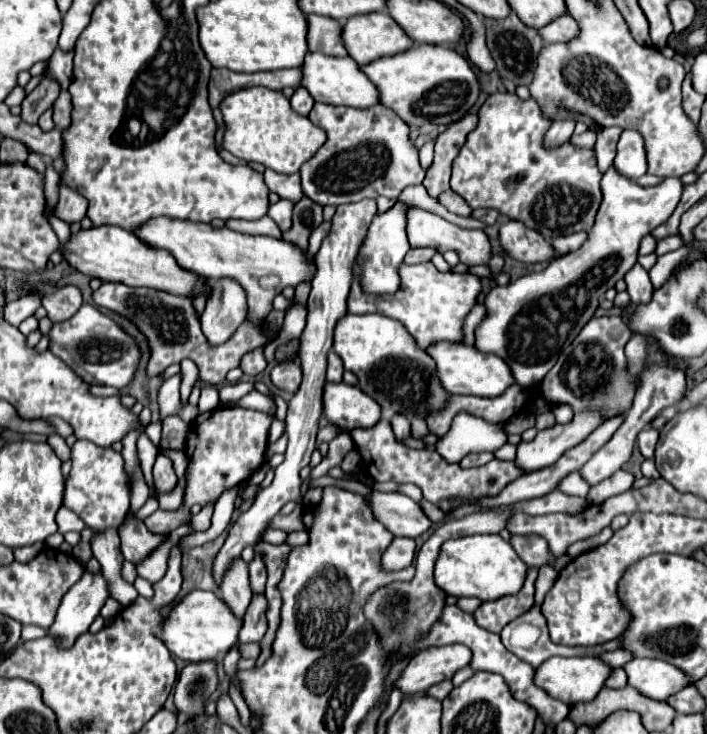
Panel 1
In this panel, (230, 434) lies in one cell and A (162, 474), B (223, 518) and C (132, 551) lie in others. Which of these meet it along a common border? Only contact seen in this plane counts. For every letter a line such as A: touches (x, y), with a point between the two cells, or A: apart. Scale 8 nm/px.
A: touches (171, 462)
B: touches (223, 491)
C: touches (150, 530)

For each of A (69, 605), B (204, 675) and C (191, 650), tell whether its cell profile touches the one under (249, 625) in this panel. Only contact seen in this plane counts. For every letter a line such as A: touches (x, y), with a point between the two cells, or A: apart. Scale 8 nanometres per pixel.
A: apart
B: apart
C: touches (240, 630)

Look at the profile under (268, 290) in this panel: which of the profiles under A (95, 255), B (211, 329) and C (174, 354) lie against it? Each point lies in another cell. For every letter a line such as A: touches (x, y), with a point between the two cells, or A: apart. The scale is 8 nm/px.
A: touches (171, 254)
B: touches (241, 288)
C: touches (253, 324)

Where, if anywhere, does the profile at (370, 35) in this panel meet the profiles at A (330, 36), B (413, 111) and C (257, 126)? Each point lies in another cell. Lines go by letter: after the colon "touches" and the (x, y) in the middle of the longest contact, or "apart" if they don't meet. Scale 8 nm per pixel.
A: touches (342, 40)
B: touches (388, 56)
C: apart

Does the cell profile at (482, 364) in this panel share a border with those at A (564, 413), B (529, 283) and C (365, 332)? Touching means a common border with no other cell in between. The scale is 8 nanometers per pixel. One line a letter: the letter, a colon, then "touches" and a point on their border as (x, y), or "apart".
A: apart
B: touches (501, 358)
C: touches (436, 372)

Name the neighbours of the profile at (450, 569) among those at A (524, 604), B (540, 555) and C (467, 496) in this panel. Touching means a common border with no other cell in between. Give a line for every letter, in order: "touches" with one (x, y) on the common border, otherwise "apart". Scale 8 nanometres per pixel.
A: touches (510, 594)
B: touches (519, 555)
C: apart

